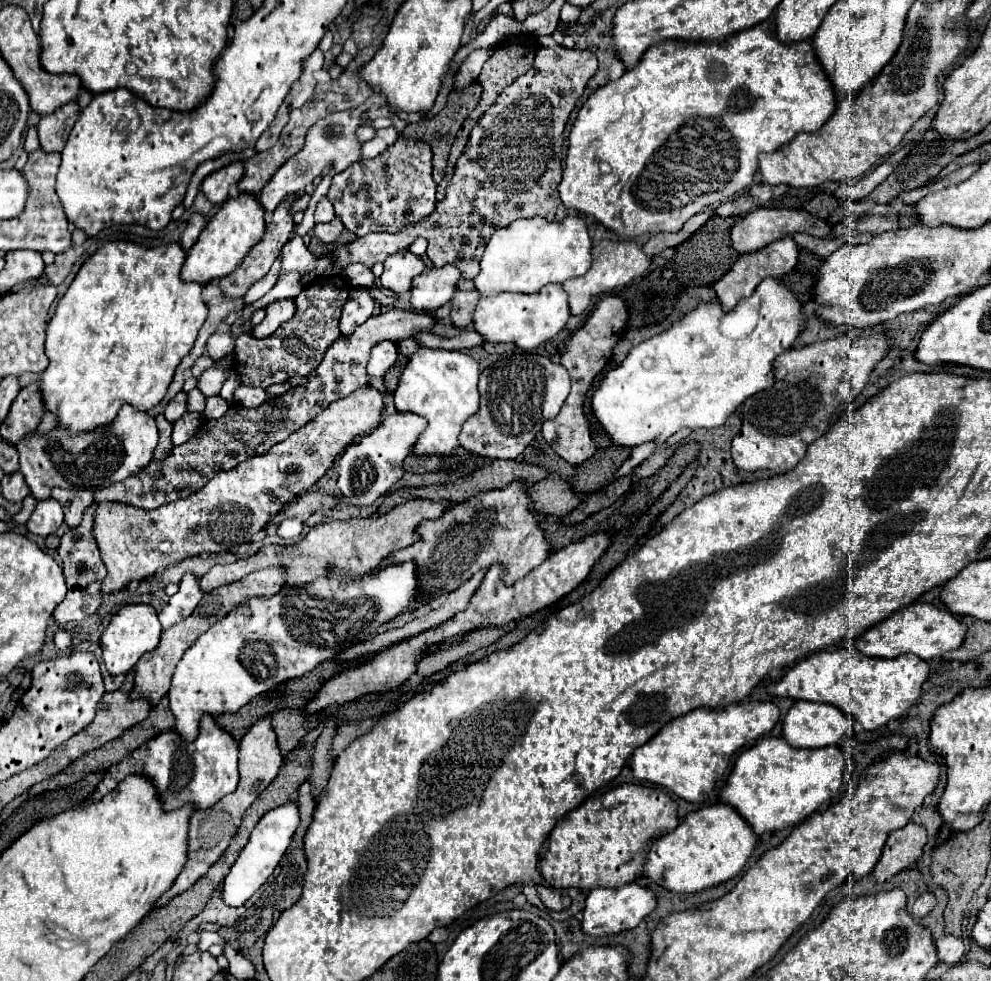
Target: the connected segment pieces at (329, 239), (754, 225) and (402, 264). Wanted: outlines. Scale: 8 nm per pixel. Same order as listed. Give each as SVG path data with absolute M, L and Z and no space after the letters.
M334 218L334 220L328 222L328 224L316 224L316 228L312 230L312 234L318 236L322 242L332 244L332 242L336 242L336 238L338 238L338 234L340 234L342 230L344 230L344 224L342 224L338 218Z
M758 208L754 212L750 212L748 216L744 216L740 222L734 224L730 236L732 236L732 244L734 250L738 250L738 254L752 254L762 250L764 246L784 238L784 236L792 236L796 232L804 232L804 234L812 234L814 238L824 238L830 234L830 224L826 220L818 220L814 216L810 216L808 212L802 210L778 210L778 208Z
M402 250L386 258L384 272L382 272L382 288L388 288L396 294L408 292L412 288L414 276L424 270L424 262L414 256L410 250Z

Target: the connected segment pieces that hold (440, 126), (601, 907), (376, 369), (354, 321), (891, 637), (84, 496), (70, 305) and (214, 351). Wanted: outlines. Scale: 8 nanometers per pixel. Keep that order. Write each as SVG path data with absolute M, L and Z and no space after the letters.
M472 82L470 86L466 86L466 88L462 88L462 90L452 90L450 96L448 96L446 106L444 106L438 114L434 114L432 118L420 120L420 122L416 122L416 124L406 124L406 128L402 130L402 134L412 136L412 138L418 138L418 140L424 140L424 142L428 142L428 144L432 146L432 154L434 154L434 158L432 158L432 166L434 166L432 176L434 176L434 182L436 182L436 184L442 180L442 176L444 176L444 172L446 172L446 160L448 160L450 146L452 146L452 142L454 142L454 136L456 136L456 132L460 130L460 126L462 126L462 122L466 120L466 116L470 114L470 110L474 110L476 104L480 102L480 94L482 94L482 86L480 86L478 82Z
M636 882L620 886L620 888L594 888L586 898L586 906L582 912L582 932L588 936L602 934L618 934L624 930L636 928L652 910L656 908L656 896L648 888L638 886Z
M390 340L378 342L370 354L370 360L368 360L368 374L382 378L388 372L388 368L396 364L396 360L398 360L396 344Z
M354 288L350 298L344 304L340 318L340 334L350 336L360 324L364 324L374 310L374 300L364 288Z
M910 604L894 612L878 626L872 626L864 634L860 634L852 646L870 658L896 658L902 652L912 652L922 660L932 660L948 650L960 648L964 636L966 636L966 626L948 610L934 608L932 604Z
M54 488L52 498L60 502L64 508L64 522L74 528L82 522L82 514L86 508L94 504L92 490L64 490L64 488Z
M108 242L82 264L46 328L44 346L50 364L40 376L40 394L44 410L56 414L60 428L84 434L114 422L124 404L148 412L164 398L176 366L190 352L208 316L200 296L202 286L180 280L184 258L174 244L150 250L132 242Z
M216 332L210 336L206 348L212 360L220 360L234 352L234 338L228 332Z

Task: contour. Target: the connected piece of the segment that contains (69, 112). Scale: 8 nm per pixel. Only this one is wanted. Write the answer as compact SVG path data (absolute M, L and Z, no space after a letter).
M70 102L58 110L54 110L52 114L46 114L40 118L38 124L38 140L40 140L40 148L44 152L62 152L68 134L74 126L74 122L78 120L80 108L76 102Z

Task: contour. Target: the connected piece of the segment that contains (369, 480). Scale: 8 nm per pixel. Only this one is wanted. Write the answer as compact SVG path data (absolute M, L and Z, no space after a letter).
M390 414L386 420L374 428L370 434L366 434L360 442L350 444L346 452L338 460L338 490L344 498L348 498L348 504L352 506L370 506L380 496L388 494L392 486L402 478L404 468L402 462L410 454L410 448L426 428L426 420L418 414Z

